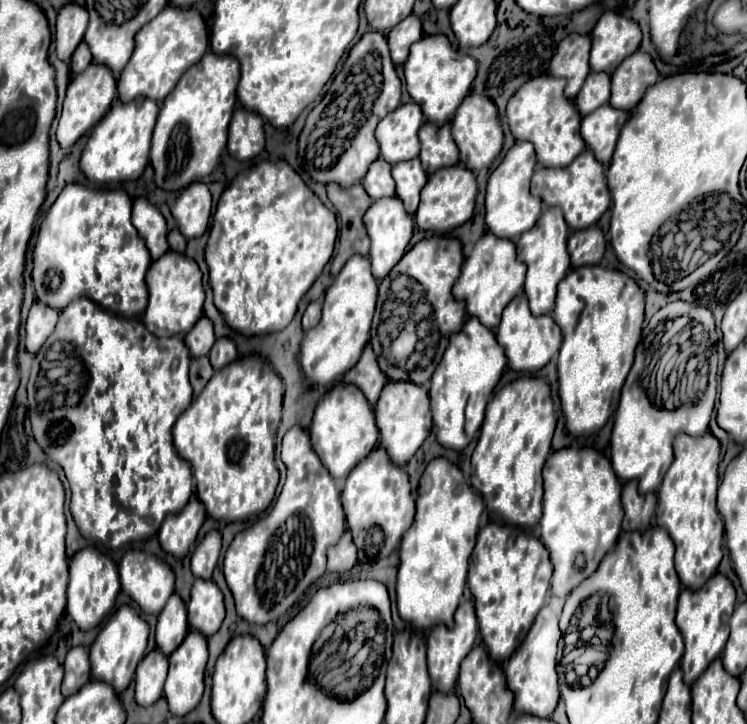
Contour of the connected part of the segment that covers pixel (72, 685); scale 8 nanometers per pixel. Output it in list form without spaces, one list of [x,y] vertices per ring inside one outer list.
[[[73,646],[73,648],[69,648],[63,668],[65,668],[65,678],[63,678],[61,692],[63,692],[63,696],[71,696],[85,682],[91,680],[91,668],[89,668],[89,652],[87,652],[87,648],[85,646]]]

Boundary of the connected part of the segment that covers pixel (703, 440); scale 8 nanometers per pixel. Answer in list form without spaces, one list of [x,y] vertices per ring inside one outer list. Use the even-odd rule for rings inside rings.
[[[707,432],[705,436],[677,434],[673,440],[675,460],[667,470],[663,484],[657,492],[657,524],[669,532],[675,542],[675,564],[681,584],[687,588],[701,588],[709,576],[717,572],[723,546],[723,518],[717,512],[717,466],[719,466],[719,440]]]

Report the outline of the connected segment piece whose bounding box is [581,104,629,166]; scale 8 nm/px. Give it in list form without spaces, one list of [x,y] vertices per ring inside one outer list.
[[[603,104],[597,112],[591,112],[581,120],[581,136],[601,164],[609,164],[619,130],[627,118],[629,112],[617,112],[611,104]]]

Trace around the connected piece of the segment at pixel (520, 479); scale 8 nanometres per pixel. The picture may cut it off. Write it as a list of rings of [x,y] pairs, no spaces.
[[[521,376],[491,396],[471,456],[471,482],[485,506],[503,522],[523,528],[531,528],[539,522],[543,502],[541,468],[551,450],[555,424],[551,388],[547,380],[539,376]]]

